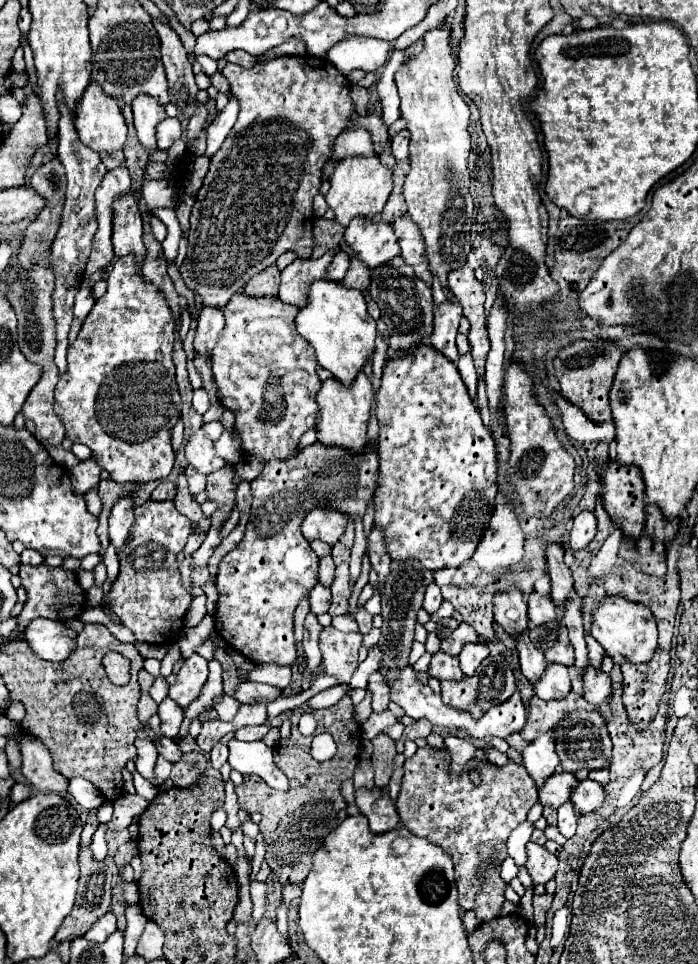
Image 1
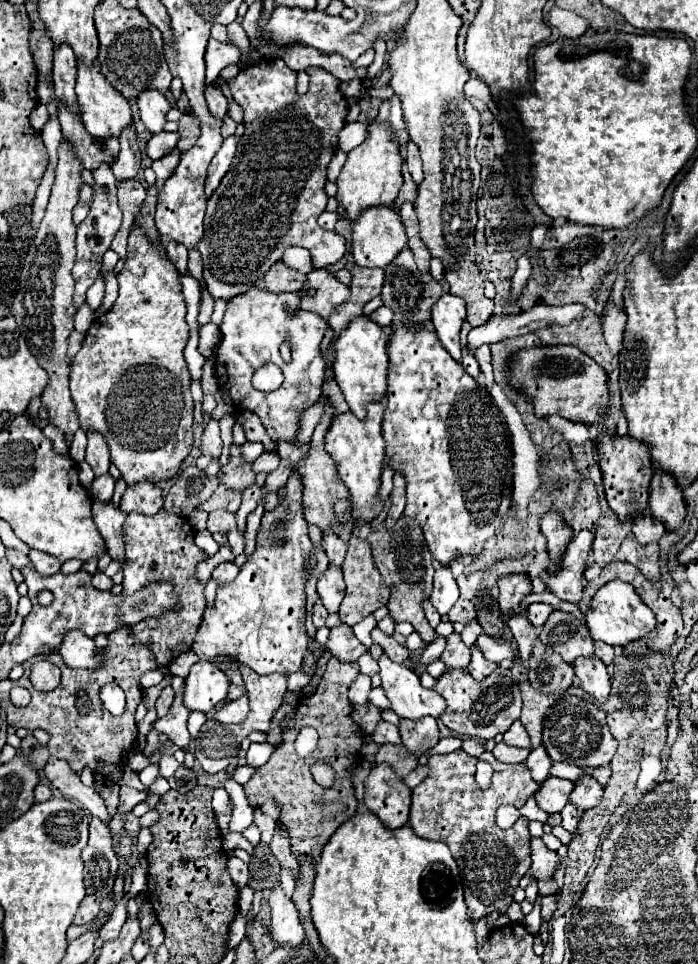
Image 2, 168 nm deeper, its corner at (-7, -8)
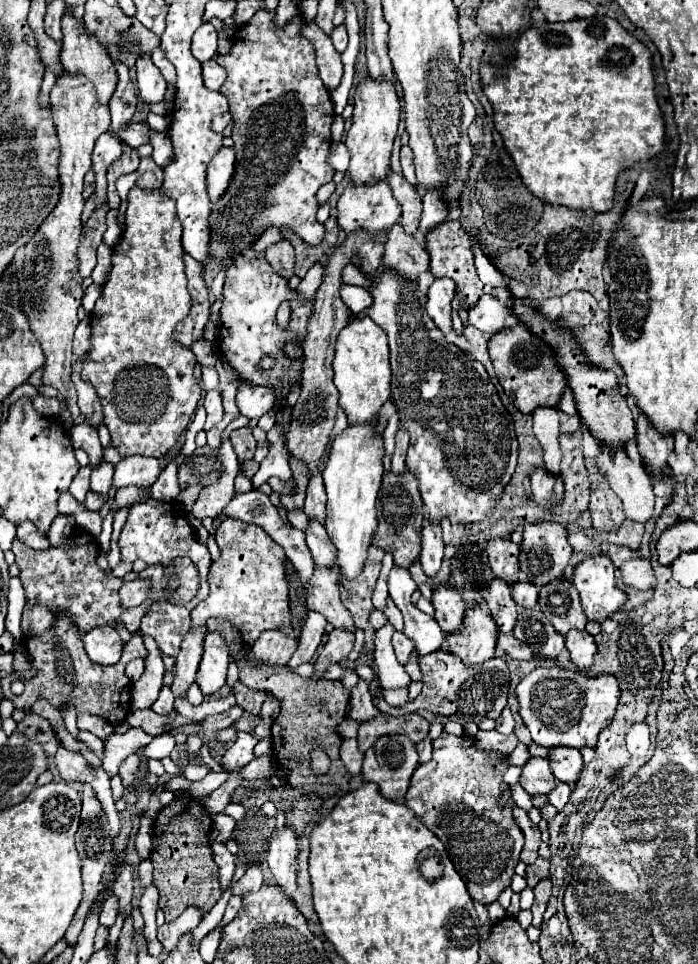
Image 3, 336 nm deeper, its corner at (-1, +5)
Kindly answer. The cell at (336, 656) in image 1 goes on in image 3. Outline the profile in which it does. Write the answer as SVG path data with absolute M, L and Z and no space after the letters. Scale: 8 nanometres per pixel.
M317 567L317 575L313 575L313 589L311 593L307 593L307 607L325 615L325 619L335 629L355 631L353 619L339 599L337 581L339 581L337 571L321 571Z

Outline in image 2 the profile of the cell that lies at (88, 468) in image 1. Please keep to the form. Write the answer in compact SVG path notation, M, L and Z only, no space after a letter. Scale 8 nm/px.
M87 432L89 444L87 444L87 454L85 454L85 462L93 468L95 476L107 474L109 470L109 448L107 442L103 440L103 436L99 436L99 432Z

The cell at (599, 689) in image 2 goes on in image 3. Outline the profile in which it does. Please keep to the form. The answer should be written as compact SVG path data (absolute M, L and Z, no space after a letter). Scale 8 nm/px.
M569 631L565 635L565 645L571 655L571 661L577 665L579 671L589 671L593 667L597 645L587 631Z

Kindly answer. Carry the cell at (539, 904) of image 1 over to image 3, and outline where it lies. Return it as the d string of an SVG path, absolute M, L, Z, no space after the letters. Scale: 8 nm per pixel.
M549 879L539 881L533 887L533 893L535 893L535 903L531 907L531 911L533 911L533 925L541 927L541 923L543 923L543 911L547 907L547 901L549 901L549 895L551 895L551 881Z

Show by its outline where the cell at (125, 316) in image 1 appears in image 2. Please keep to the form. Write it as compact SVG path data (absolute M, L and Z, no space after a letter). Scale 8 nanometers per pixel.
M135 226L129 236L129 250L119 278L119 296L113 308L91 324L81 350L71 364L71 396L79 412L83 430L95 428L109 442L111 462L119 468L129 486L149 480L165 482L177 476L181 462L193 448L193 398L191 378L183 358L183 348L189 338L185 322L187 306L181 292L179 272L167 258L163 246L151 242L141 226Z

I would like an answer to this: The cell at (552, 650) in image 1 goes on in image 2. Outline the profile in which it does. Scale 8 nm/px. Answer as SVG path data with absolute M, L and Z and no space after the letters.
M563 610L551 612L539 638L569 664L573 664L577 656L591 656L595 650L595 642L591 640L587 626L577 616Z

